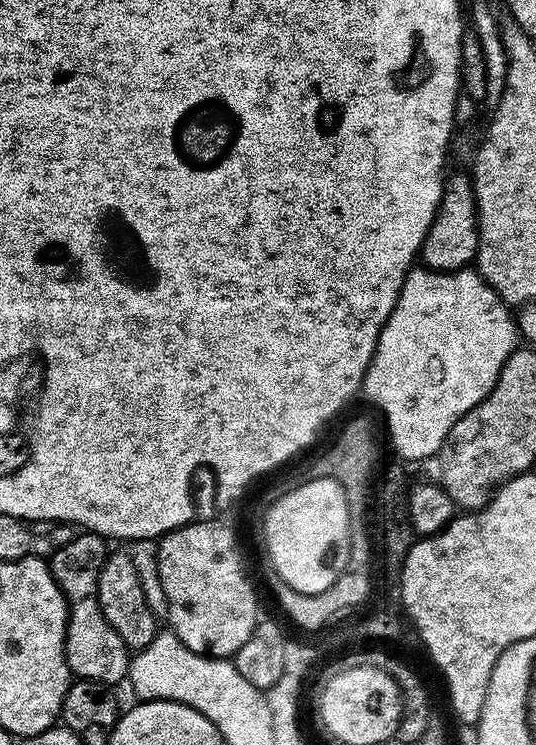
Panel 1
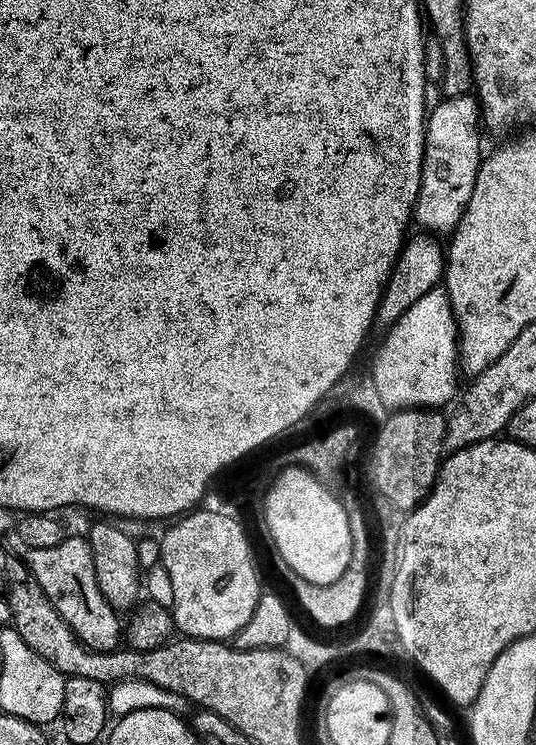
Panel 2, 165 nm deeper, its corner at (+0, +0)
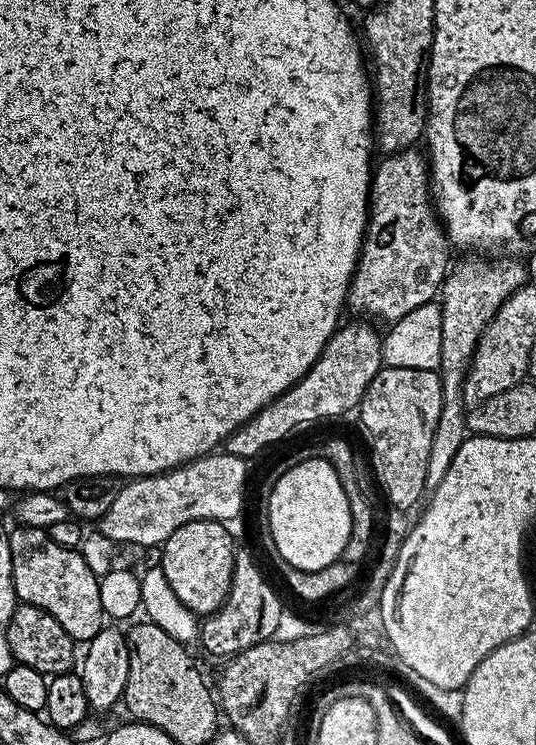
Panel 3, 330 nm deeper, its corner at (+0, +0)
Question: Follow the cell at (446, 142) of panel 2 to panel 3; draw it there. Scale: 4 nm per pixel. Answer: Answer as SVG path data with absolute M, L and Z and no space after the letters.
M410 147L402 152L393 152L385 155L381 164L379 161L375 165L370 189L368 230L364 246L360 249L360 261L356 263L356 272L352 275L352 284L348 287L346 301L347 307L351 311L353 308L360 315L357 317L368 317L376 322L398 321L423 304L433 303L441 291L444 277L450 271L448 234L440 217L436 215L430 187L430 169L425 153L416 151L415 147Z

